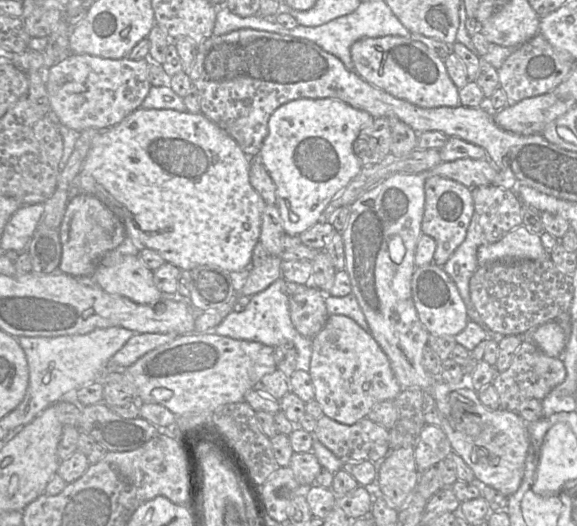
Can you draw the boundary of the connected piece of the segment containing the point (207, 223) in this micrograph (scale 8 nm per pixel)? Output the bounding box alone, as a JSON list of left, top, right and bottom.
[77,108,267,272]

